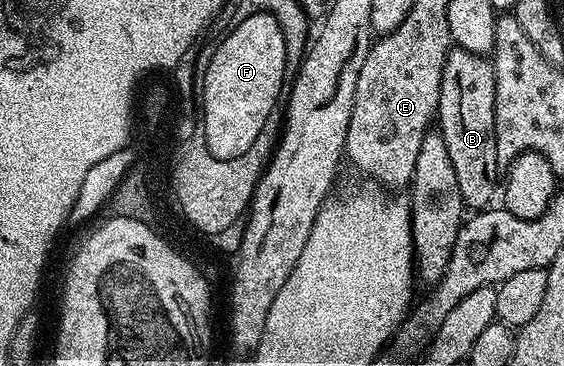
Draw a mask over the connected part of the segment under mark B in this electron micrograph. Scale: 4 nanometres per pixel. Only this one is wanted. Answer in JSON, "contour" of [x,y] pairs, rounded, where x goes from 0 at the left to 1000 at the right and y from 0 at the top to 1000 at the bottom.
{"contour":[[[812,128],[798,131],[785,172],[785,227],[778,249],[773,328],[778,358],[793,391],[800,445],[807,454],[807,489],[814,497],[814,533],[833,574],[853,577],[869,557],[874,538],[874,503],[883,503],[881,459],[881,350],[878,347],[878,194],[872,164],[851,145],[837,145]]]}

